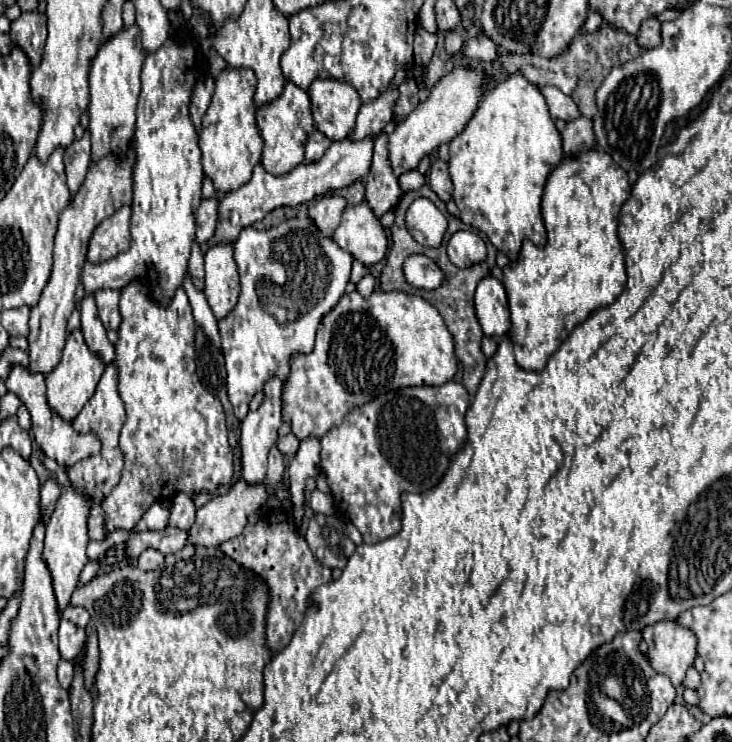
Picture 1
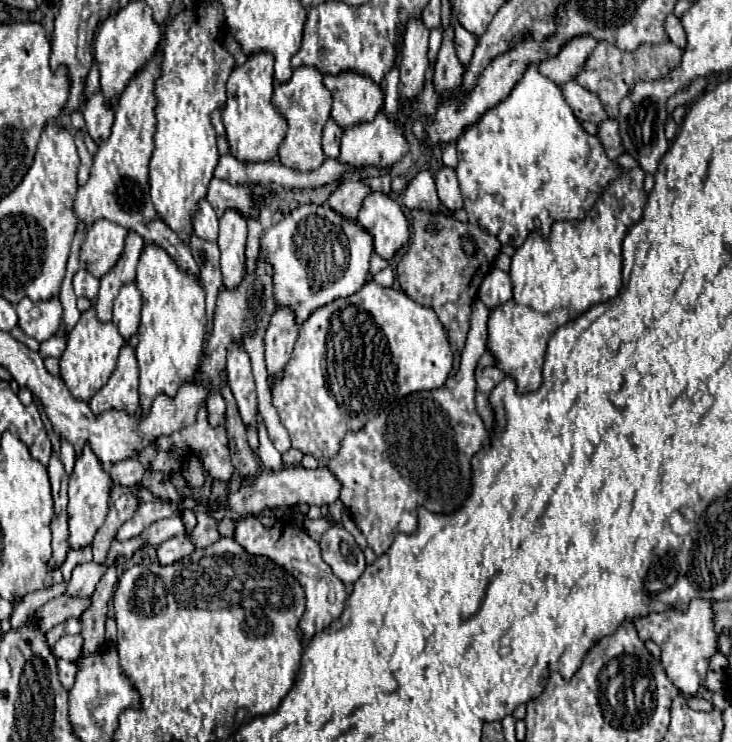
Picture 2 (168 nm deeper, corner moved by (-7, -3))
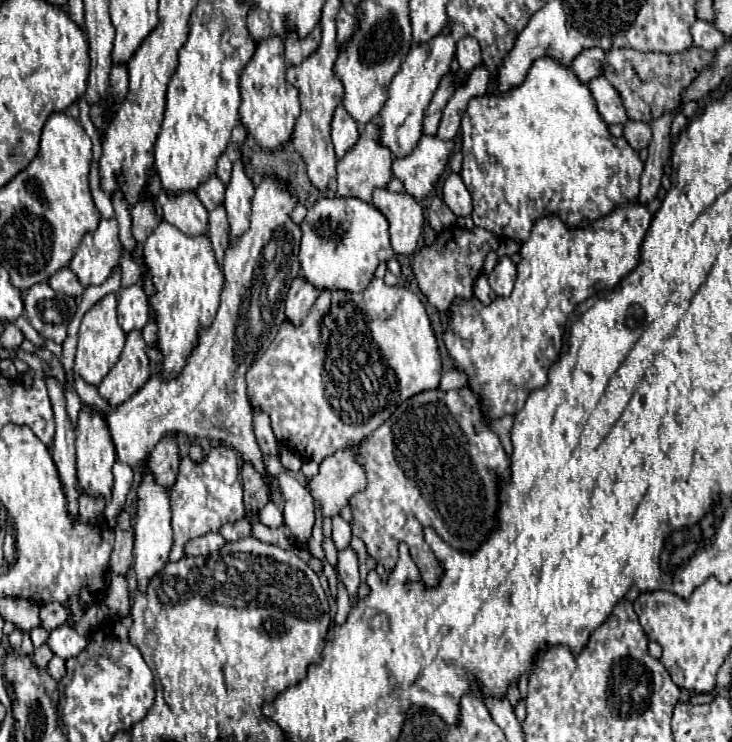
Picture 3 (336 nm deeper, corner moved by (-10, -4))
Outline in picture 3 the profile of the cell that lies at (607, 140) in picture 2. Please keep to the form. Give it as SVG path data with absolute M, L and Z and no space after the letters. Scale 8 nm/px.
M626 121L624 123L624 139L628 141L628 145L634 151L648 147L650 137L652 137L652 131L650 131L648 123L638 123L638 121Z

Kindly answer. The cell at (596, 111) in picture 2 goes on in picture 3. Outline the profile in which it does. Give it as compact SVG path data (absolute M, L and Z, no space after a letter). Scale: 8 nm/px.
M596 77L592 81L588 81L588 89L596 101L598 113L606 123L618 123L624 125L626 123L626 111L622 109L622 101L616 93L616 89L604 79L604 77Z

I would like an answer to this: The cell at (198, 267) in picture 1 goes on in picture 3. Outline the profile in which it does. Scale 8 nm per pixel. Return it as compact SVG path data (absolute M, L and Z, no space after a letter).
M218 207L210 211L210 223L208 223L208 239L212 245L212 251L216 255L218 265L222 265L224 251L228 247L228 221L226 221L226 211L224 207Z

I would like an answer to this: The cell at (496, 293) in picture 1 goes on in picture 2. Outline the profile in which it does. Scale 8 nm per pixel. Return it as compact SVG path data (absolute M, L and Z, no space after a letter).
M493 268L485 276L485 280L479 288L479 298L487 304L487 308L495 308L501 302L511 300L511 296L513 296L513 288L509 282L509 274L499 268Z

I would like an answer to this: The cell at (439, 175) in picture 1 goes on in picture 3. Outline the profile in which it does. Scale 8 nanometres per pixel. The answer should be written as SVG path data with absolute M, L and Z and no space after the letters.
M456 173L448 175L448 179L444 181L444 195L442 195L442 199L444 199L444 203L450 207L450 211L456 217L464 217L464 215L472 213L470 193L464 187L460 175L456 175Z

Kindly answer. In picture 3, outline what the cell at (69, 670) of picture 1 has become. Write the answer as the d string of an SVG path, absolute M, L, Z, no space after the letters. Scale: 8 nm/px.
M54 655L52 661L48 663L48 671L50 671L50 675L52 675L56 681L64 679L64 677L66 677L66 661Z

